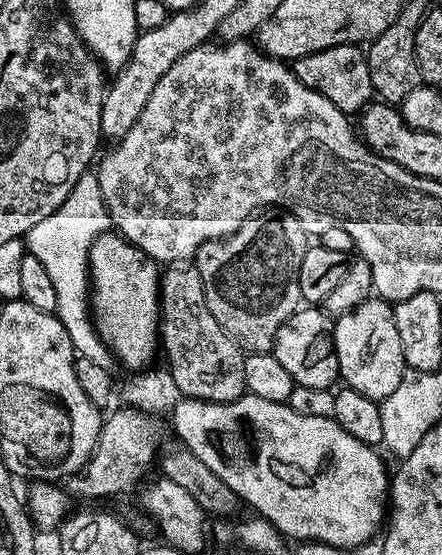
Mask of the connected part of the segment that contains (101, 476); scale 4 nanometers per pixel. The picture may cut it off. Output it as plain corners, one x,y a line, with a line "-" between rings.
129,405
118,408
118,411
110,410
110,415
102,422
99,441
81,474
73,475
67,481
70,496
77,498
78,495
81,499
109,499
112,495
125,495
133,490
136,492
142,486
149,466
154,466
165,439
165,431
157,420
158,416

